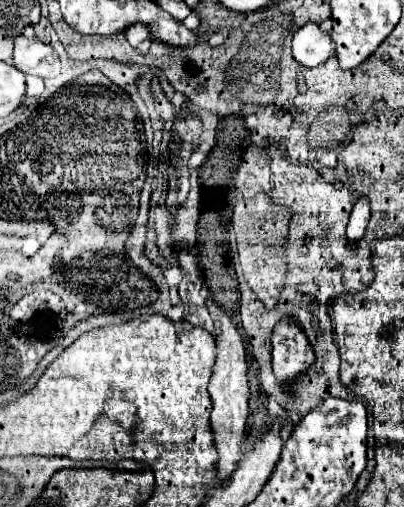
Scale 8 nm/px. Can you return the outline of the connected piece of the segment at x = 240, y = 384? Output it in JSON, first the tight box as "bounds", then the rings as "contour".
{"bounds":[206,298,250,478],"contour":[[[208,298],[206,300],[210,316],[214,320],[216,328],[216,364],[212,372],[212,380],[208,384],[208,392],[212,398],[212,414],[210,414],[210,428],[214,434],[214,446],[218,452],[218,462],[216,462],[216,478],[228,478],[234,470],[236,464],[242,458],[242,444],[246,438],[246,418],[248,418],[248,400],[250,400],[250,388],[248,388],[248,376],[246,376],[246,352],[242,346],[242,338],[230,318]]]}

